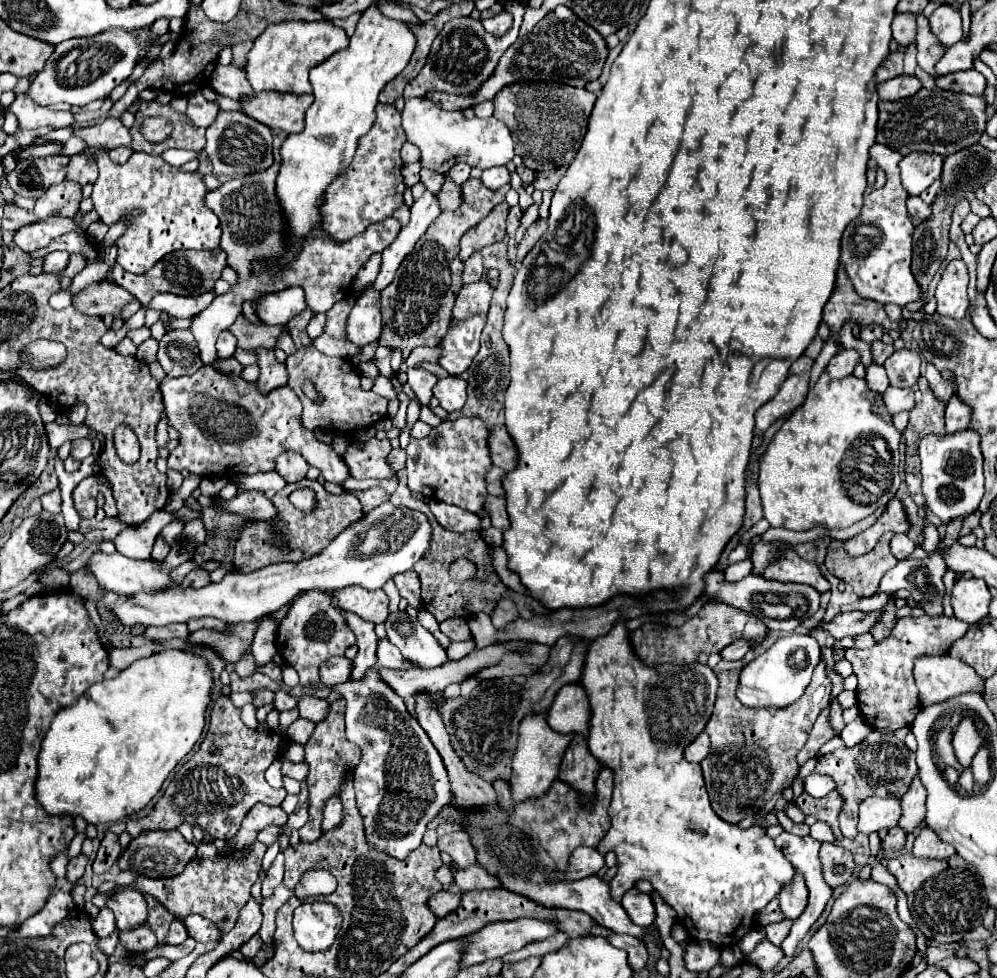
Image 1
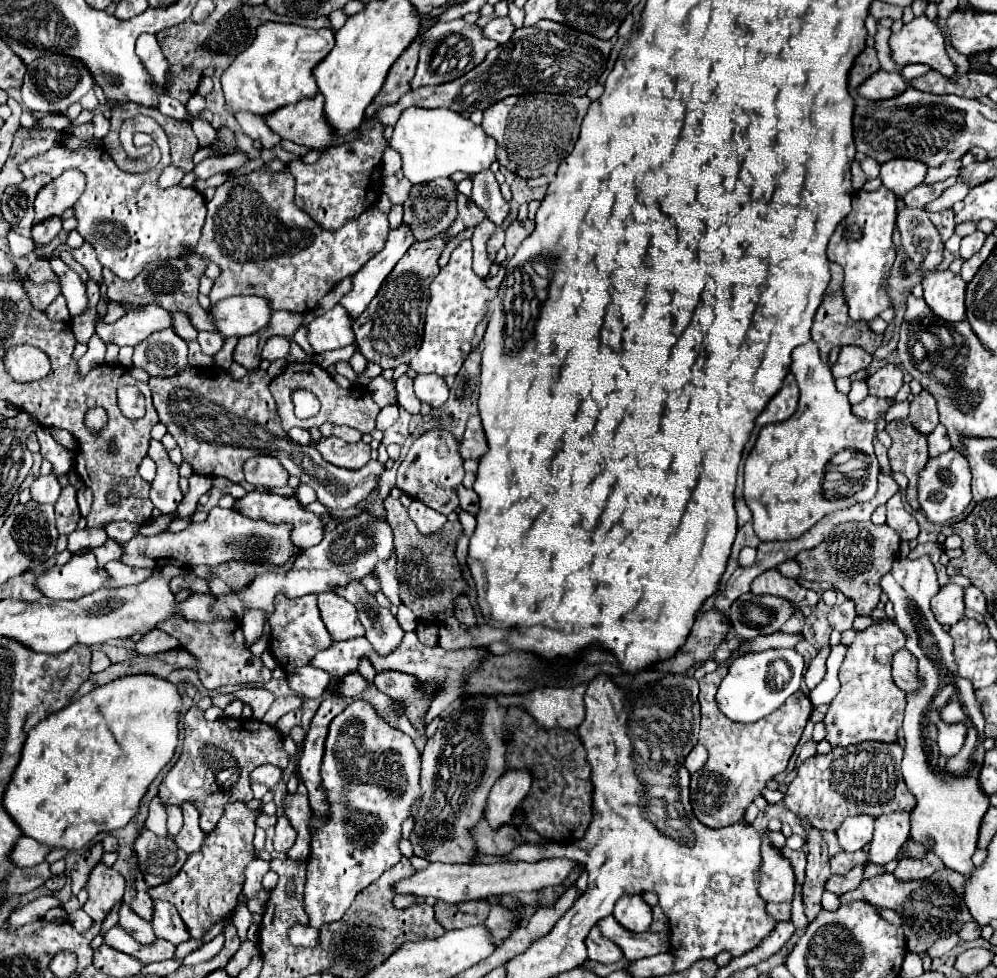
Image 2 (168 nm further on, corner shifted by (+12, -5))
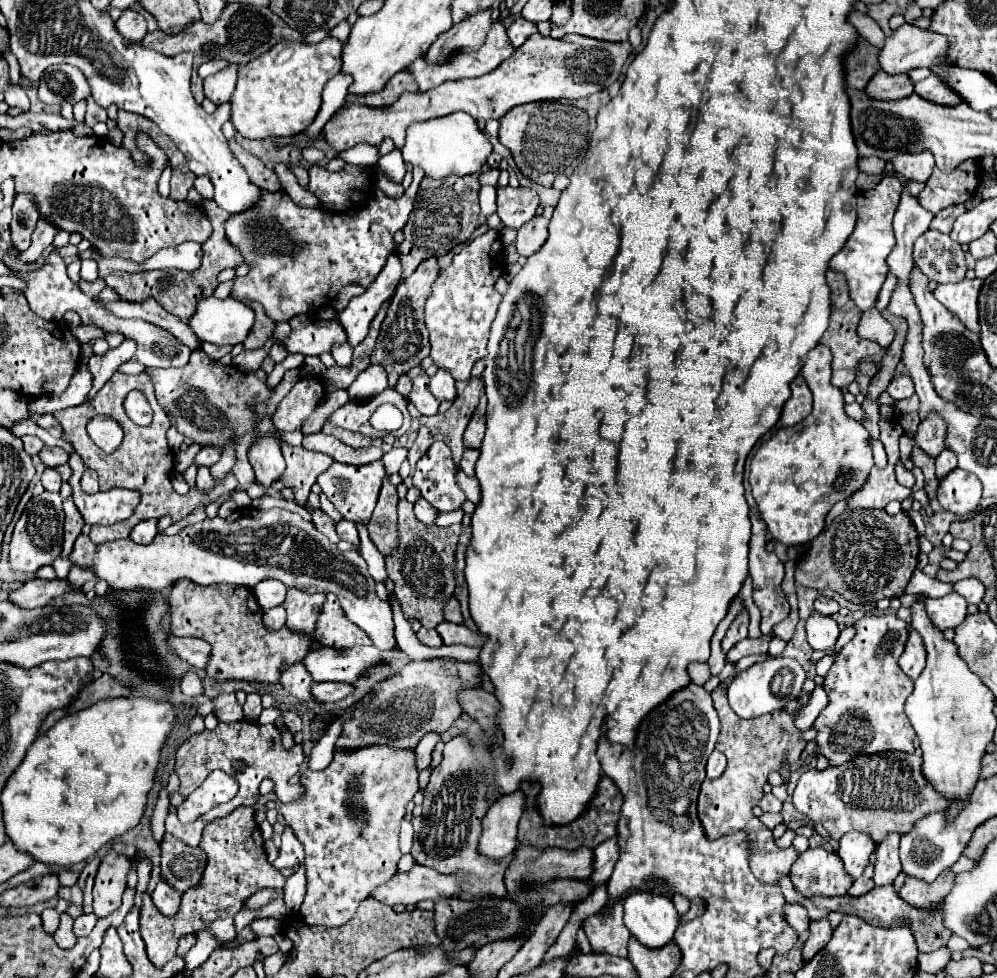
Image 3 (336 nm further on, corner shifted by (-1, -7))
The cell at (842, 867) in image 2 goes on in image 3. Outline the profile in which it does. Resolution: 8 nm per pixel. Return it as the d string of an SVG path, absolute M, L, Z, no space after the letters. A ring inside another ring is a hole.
M808 849L792 865L792 883L806 897L812 895L846 895L854 879L844 875L844 865L836 853L826 849Z

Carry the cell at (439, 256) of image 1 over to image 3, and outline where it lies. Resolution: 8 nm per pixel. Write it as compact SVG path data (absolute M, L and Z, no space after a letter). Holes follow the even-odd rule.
M436 257L426 259L424 263L420 263L420 267L410 277L406 277L398 285L398 289L390 301L386 319L382 323L382 329L380 329L380 335L376 341L376 349L370 355L370 361L374 365L382 365L386 369L390 387L396 385L396 379L400 375L404 375L412 367L418 367L420 361L430 355L428 327L424 323L424 303L428 299L428 293L432 293L432 283L436 281L436 275L440 275L440 265L438 265Z

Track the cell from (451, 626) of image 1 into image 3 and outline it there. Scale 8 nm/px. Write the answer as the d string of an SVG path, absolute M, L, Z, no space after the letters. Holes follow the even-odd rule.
M422 627L416 635L418 635L420 643L424 643L424 645L428 645L428 647L440 647L440 645L442 645L442 639L440 639L440 635L438 635L436 629L424 629L424 627Z

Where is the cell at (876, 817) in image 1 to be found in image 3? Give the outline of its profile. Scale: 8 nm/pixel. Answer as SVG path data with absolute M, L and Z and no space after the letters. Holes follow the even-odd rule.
M854 831L854 833L846 833L840 839L838 855L844 861L848 875L856 879L862 875L862 871L868 865L868 859L874 851L876 851L876 843L872 843L872 837Z

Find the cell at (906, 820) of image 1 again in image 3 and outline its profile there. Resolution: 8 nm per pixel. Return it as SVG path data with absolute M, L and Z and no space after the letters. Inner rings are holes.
M902 833L886 835L884 841L876 849L876 871L874 871L874 883L876 885L890 885L894 883L896 875L902 871L900 867L900 855L898 855L898 843Z

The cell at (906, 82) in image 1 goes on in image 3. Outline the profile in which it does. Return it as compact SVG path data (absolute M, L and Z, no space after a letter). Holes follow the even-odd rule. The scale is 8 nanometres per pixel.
M878 71L870 83L866 85L866 93L872 99L904 99L914 93L914 85L908 79L908 75L888 75L884 71Z

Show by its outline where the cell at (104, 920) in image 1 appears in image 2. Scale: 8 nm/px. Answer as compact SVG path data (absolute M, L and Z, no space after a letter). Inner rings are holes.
M77 909L75 913L71 913L69 915L69 923L77 929L77 931L87 931L91 925L93 925L93 919L91 917L87 917L87 913L83 911L83 909Z

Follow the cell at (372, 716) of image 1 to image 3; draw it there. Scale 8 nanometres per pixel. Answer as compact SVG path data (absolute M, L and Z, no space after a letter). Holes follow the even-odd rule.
M384 745L360 747L360 751L346 751L344 755L336 751L332 763L326 769L322 771L306 769L302 773L300 783L306 787L304 799L280 805L286 823L300 839L306 853L304 863L306 863L308 891L300 907L300 917L310 925L342 927L354 917L360 903L368 899L376 887L388 883L388 879L392 879L392 875L398 873L398 861L402 857L398 845L400 823L404 821L406 805L420 791L416 751L384 747Z

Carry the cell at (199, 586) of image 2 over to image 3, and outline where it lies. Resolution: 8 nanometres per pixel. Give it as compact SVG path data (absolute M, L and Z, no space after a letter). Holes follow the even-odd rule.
M180 579L172 587L170 597L172 622L170 632L178 637L198 637L210 643L212 655L206 675L214 681L248 681L248 683L280 683L280 671L284 665L292 665L304 659L308 653L308 637L280 629L276 633L266 631L262 623L262 609L256 597L246 587L200 587L190 579Z

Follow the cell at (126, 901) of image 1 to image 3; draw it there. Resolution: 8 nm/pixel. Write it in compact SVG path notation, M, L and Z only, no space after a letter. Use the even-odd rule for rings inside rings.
M112 849L102 859L94 883L94 915L106 917L122 903L122 893L126 891L126 877L130 873L130 859L114 853Z

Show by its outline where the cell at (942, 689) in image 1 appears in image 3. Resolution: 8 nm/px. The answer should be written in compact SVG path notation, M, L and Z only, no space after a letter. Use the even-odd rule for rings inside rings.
M910 627L910 637L908 637L908 643L906 643L906 649L900 657L900 669L910 677L910 679L916 679L922 669L926 667L926 651L924 651L924 645L922 645L922 639L920 635Z

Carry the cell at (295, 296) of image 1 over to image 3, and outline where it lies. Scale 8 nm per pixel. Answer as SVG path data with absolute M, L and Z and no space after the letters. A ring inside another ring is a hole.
M228 297L228 299L200 299L198 309L192 319L188 319L190 329L202 341L216 345L236 345L242 343L254 327L254 311Z

